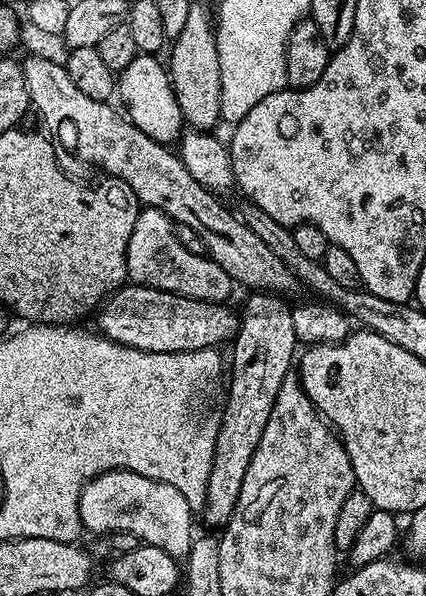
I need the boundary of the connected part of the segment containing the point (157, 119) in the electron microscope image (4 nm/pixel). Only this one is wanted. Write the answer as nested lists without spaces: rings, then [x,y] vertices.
[[[138,53],[130,65],[119,72],[117,80],[117,94],[123,103],[127,118],[156,143],[164,146],[175,144],[184,127],[181,110],[178,109],[177,99],[174,97],[172,82],[167,70],[155,56],[148,53]]]

